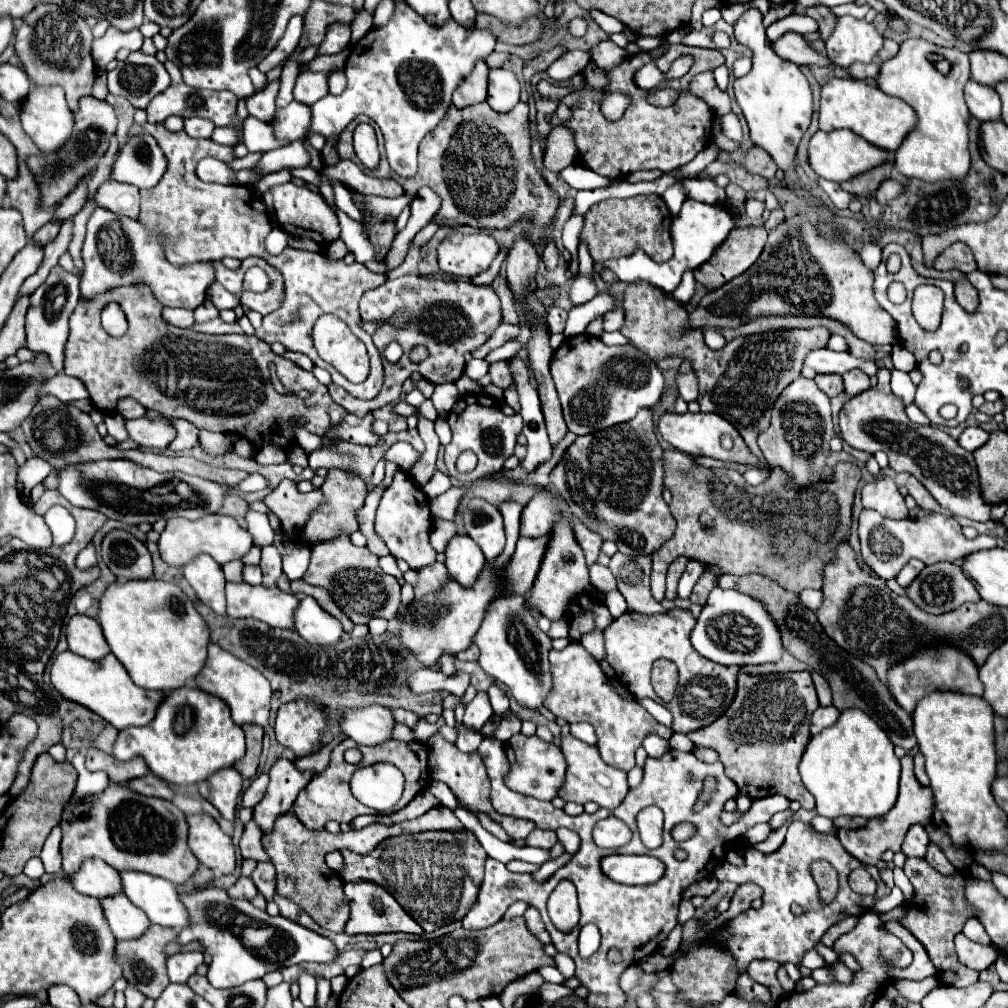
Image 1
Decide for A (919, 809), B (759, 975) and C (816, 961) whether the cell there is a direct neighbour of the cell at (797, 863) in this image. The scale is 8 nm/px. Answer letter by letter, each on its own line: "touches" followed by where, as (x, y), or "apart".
A: touches (850, 853)
B: touches (758, 981)
C: touches (805, 955)

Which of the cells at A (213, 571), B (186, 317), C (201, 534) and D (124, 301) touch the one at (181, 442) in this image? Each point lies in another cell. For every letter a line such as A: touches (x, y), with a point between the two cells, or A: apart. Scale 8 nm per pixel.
A: apart
B: apart
C: apart
D: touches (182, 419)

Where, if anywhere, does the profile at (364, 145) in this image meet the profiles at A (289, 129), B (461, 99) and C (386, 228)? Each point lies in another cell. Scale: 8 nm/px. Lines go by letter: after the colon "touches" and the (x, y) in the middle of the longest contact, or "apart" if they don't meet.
A: apart
B: apart
C: apart

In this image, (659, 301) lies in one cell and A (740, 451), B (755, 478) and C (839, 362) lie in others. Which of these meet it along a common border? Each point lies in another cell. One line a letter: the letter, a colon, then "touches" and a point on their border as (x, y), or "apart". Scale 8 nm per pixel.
A: touches (737, 430)
B: touches (762, 470)
C: touches (808, 352)

